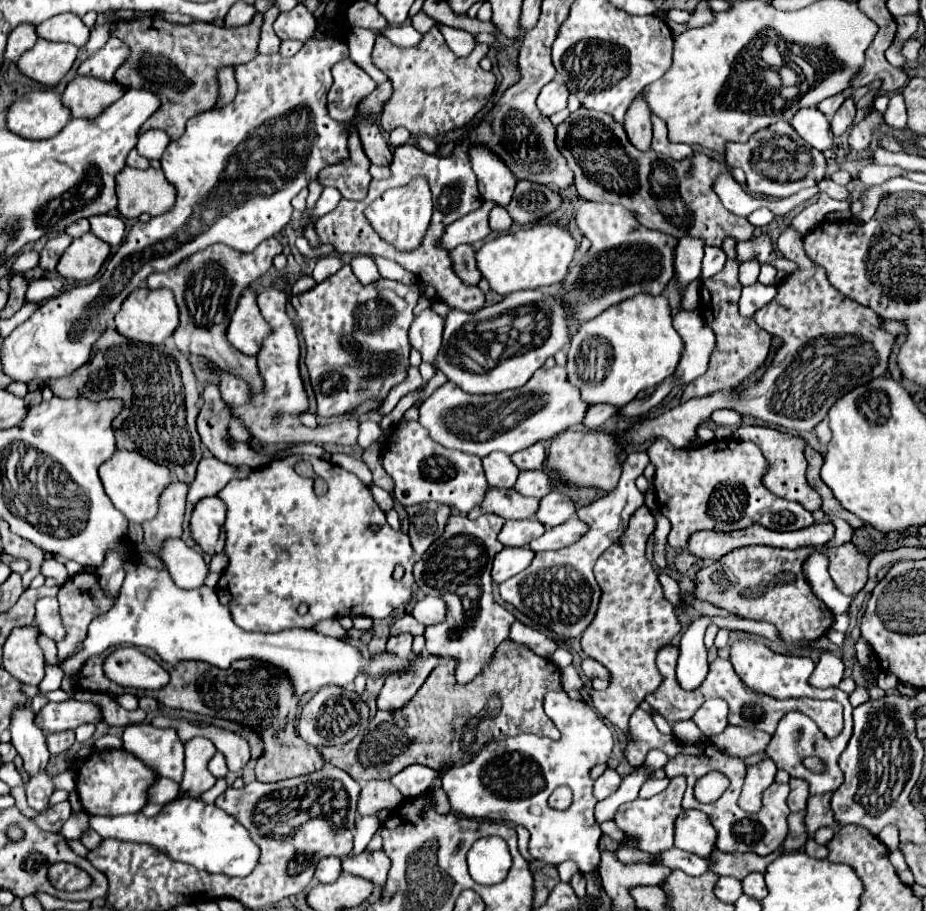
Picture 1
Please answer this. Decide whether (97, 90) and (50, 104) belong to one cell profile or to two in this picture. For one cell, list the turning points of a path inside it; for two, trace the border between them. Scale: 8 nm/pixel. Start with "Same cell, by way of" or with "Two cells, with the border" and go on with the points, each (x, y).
Two cells, with the border (61, 95), (62, 103), (64, 104), (64, 107), (67, 107), (70, 110), (71, 118)

